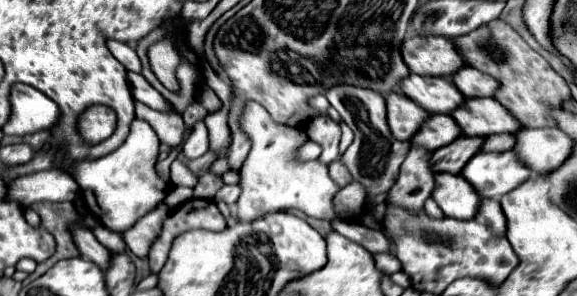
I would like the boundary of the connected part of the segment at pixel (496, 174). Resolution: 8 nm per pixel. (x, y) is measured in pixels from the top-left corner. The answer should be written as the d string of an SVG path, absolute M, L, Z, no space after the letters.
M503 151L503 153L477 153L473 155L465 167L461 169L461 177L471 183L471 187L481 195L481 197L491 197L499 199L501 195L509 193L529 177L529 169L517 159L513 151Z

